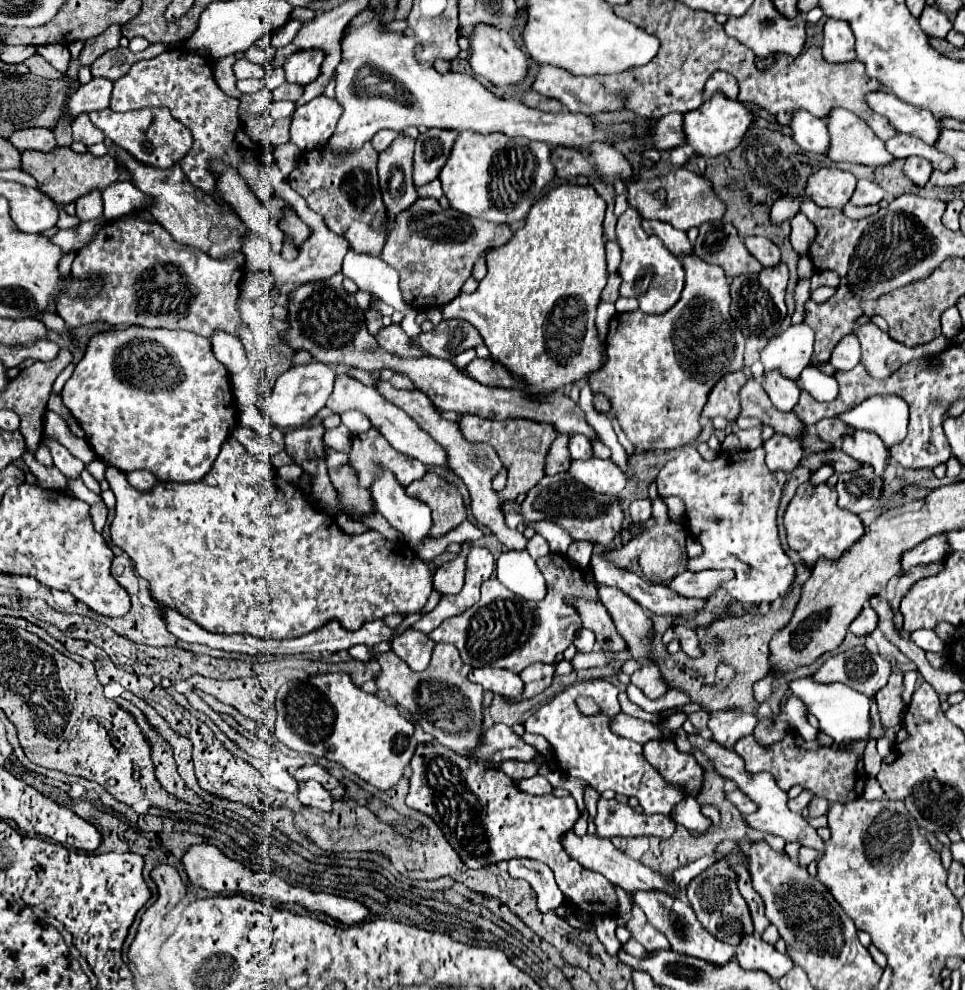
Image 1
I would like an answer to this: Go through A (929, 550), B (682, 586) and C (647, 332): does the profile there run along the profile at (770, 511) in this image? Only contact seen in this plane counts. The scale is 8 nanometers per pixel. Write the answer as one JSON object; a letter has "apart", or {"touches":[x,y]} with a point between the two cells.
{"A":"apart","B":{"touches":[715,569]},"C":{"touches":[685,445]}}

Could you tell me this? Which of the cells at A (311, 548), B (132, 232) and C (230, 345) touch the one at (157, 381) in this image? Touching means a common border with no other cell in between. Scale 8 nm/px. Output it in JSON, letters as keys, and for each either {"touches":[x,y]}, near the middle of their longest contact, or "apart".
{"A":{"touches":[203,475]},"B":{"touches":[161,327]},"C":{"touches":[215,355]}}

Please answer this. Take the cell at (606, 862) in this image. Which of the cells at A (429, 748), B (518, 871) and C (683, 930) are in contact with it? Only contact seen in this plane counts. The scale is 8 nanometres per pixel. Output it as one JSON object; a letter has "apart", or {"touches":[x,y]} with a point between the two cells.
{"A":{"touches":[580,863]},"B":"apart","C":{"touches":[647,889]}}

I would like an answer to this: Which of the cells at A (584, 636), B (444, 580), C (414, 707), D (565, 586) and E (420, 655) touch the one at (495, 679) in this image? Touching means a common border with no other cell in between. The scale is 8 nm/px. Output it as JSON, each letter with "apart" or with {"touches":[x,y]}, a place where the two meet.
{"A":"apart","B":"apart","C":{"touches":[474,682]},"D":{"touches":[497,667]},"E":"apart"}

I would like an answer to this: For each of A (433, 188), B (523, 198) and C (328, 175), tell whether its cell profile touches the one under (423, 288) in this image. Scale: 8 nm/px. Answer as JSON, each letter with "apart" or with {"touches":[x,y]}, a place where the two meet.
{"A":{"touches":[429,197]},"B":{"touches":[479,217]},"C":{"touches":[385,243]}}

